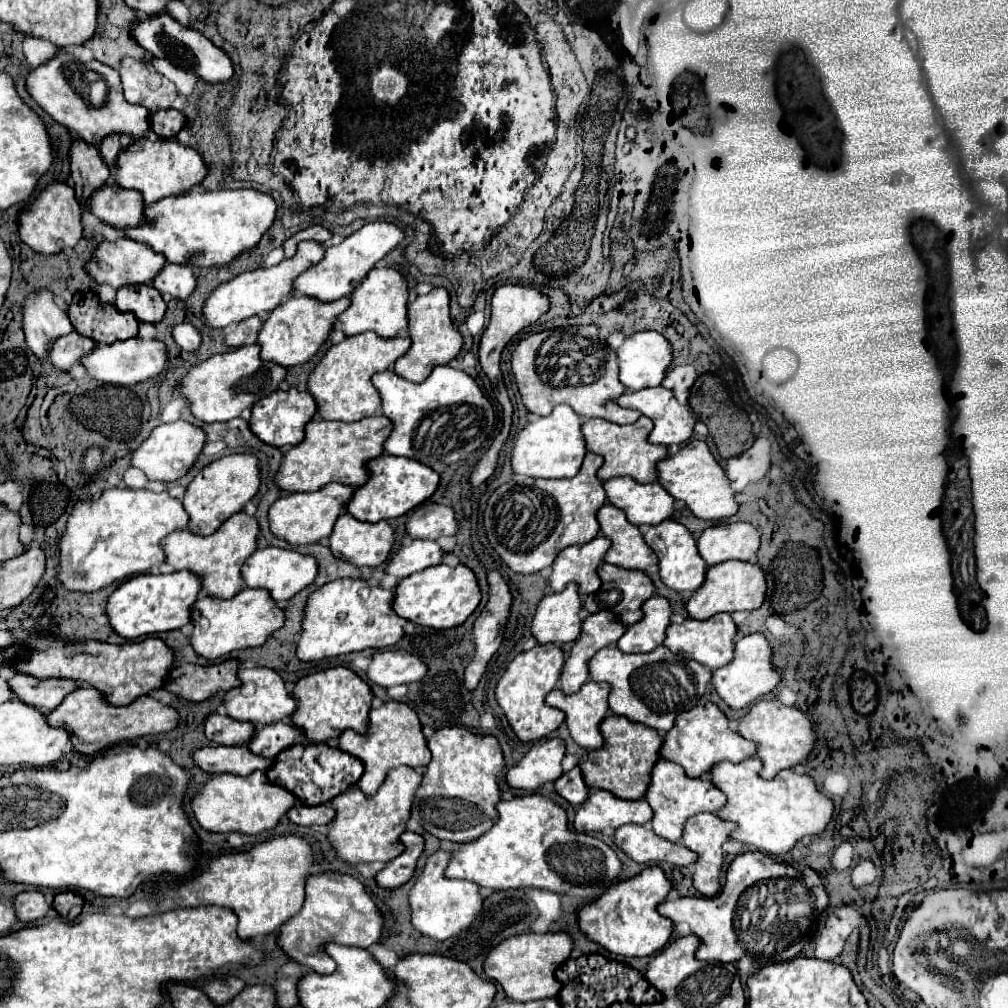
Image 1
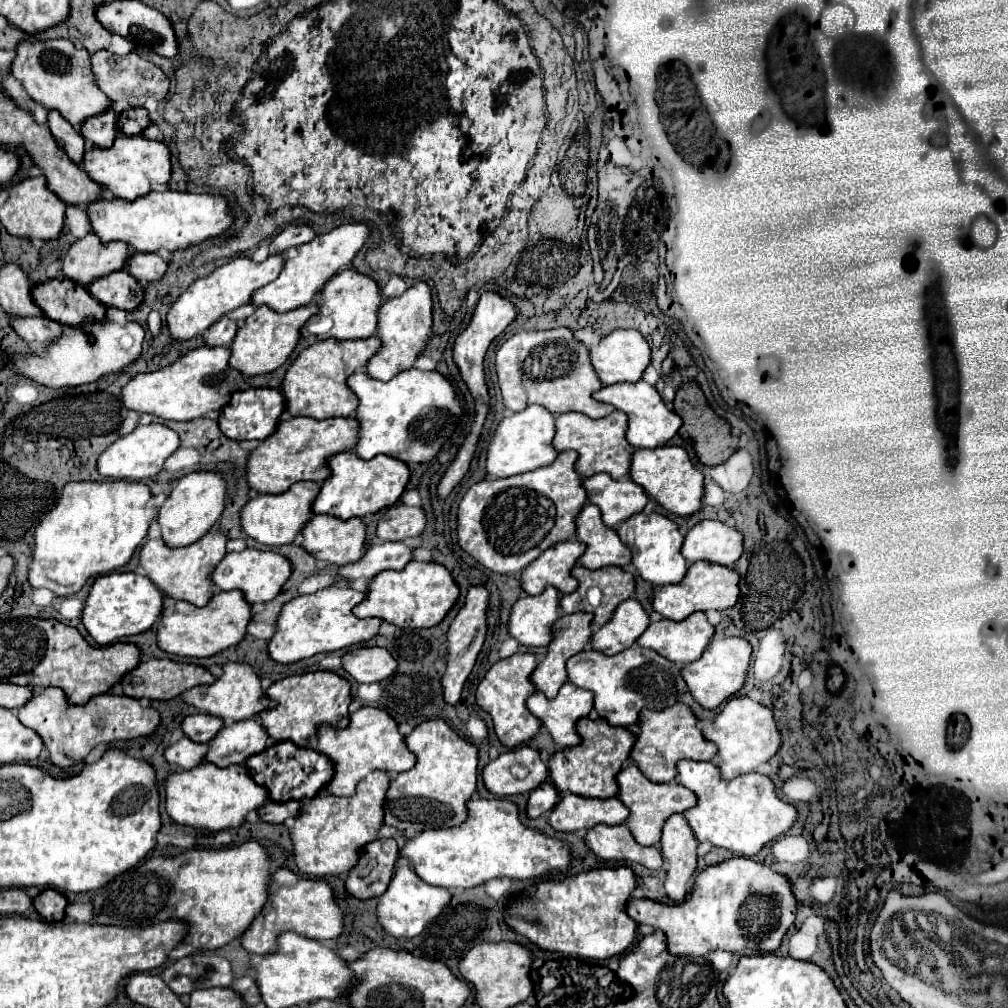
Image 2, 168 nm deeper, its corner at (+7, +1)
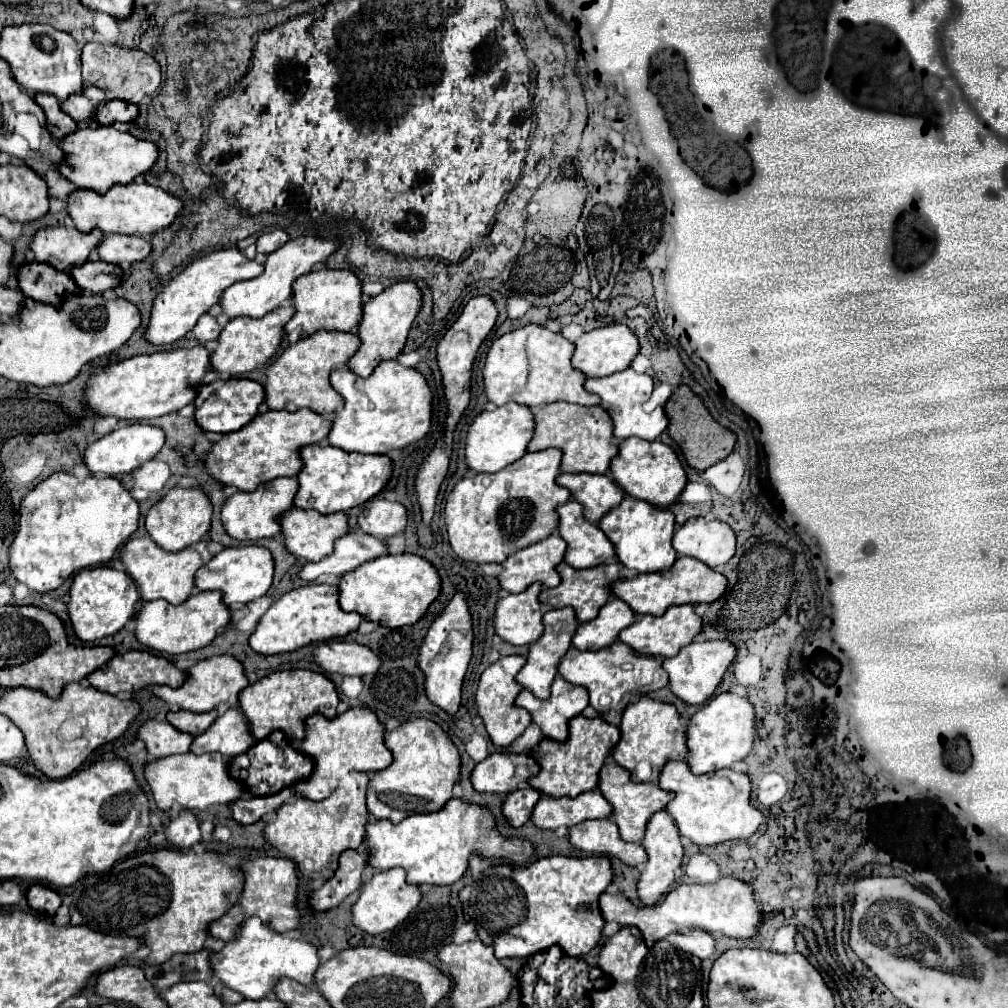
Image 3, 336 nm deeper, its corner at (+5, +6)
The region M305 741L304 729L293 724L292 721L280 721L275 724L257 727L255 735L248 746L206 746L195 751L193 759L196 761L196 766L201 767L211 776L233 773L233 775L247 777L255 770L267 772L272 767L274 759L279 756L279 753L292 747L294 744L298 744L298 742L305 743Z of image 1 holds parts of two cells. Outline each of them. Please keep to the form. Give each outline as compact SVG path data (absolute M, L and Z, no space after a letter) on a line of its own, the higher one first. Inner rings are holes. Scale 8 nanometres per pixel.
M280 721L271 725L257 727L254 737L249 742L249 750L255 755L265 757L274 762L283 750L298 742L305 743L304 729L293 724L292 721Z
M206 746L193 754L196 766L201 767L211 776L233 773L243 777L249 776L255 770L267 772L272 767L272 761L255 755L249 746Z

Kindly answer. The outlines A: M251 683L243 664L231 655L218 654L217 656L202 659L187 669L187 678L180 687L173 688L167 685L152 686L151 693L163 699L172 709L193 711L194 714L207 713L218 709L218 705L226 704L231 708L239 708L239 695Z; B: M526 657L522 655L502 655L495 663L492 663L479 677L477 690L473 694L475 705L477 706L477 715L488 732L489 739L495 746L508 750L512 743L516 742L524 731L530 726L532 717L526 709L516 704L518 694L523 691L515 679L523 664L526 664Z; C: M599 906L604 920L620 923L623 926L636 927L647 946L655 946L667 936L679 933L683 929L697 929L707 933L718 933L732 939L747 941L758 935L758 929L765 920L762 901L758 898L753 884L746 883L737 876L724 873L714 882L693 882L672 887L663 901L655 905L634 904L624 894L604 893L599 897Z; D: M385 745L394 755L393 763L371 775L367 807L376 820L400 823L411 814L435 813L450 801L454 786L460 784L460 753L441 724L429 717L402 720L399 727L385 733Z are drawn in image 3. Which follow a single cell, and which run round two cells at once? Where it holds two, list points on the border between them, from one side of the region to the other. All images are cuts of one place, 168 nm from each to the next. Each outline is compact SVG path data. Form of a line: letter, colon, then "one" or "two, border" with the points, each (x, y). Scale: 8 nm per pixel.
A: one
B: one
C: one
D: one

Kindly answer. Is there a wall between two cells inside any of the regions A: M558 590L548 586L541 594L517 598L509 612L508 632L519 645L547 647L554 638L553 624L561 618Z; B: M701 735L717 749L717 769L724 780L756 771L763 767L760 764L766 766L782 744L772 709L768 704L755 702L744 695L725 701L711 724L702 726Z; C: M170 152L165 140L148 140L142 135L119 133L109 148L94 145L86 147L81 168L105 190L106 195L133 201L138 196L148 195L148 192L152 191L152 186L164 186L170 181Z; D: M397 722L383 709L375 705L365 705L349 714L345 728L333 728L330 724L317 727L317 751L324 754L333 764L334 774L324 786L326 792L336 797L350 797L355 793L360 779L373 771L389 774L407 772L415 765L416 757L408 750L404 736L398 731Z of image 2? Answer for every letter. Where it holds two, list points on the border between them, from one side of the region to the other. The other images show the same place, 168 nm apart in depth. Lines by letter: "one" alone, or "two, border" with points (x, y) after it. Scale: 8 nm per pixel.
A: one
B: one
C: one
D: one

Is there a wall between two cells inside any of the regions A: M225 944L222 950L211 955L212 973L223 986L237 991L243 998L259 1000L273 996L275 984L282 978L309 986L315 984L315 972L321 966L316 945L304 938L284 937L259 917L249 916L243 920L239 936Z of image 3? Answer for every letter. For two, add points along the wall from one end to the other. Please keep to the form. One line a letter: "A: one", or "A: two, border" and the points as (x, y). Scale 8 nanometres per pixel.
A: one

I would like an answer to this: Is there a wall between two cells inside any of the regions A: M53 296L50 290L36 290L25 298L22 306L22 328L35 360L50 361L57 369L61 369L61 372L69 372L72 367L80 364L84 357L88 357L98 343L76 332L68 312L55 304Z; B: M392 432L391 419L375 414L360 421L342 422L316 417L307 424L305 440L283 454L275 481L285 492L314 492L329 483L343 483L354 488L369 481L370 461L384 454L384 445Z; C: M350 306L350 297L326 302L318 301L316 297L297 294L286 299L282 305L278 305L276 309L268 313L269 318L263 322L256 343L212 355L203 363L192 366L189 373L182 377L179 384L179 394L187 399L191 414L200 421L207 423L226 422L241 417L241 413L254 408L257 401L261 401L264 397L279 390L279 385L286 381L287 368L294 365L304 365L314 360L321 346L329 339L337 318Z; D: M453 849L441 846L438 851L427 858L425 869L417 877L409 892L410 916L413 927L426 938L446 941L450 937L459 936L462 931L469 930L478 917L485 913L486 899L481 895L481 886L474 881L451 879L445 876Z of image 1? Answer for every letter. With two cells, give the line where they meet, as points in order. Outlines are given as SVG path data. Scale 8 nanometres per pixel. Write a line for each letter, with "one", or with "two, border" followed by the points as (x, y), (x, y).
A: two, border (75, 332), (69, 332), (59, 337), (51, 345), (49, 351), (50, 360)
B: one
C: two, border (257, 342), (260, 347), (260, 356), (263, 359), (273, 360), (286, 368)
D: one

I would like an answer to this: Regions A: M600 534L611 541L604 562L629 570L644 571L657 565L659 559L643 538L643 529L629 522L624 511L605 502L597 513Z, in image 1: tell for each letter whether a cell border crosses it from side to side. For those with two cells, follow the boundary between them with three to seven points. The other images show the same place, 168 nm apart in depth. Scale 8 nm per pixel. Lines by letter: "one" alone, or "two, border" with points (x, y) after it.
A: one

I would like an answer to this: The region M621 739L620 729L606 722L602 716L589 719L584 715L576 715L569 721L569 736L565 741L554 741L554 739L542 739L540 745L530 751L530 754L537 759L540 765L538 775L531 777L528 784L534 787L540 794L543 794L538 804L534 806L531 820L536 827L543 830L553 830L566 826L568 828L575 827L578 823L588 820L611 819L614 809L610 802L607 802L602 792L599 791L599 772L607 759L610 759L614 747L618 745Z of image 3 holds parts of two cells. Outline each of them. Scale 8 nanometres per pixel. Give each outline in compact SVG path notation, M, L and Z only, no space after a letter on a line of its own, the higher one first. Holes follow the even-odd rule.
M576 715L569 721L569 736L565 741L542 739L540 745L530 751L540 765L538 775L531 777L528 784L540 794L551 797L577 797L586 791L598 788L599 772L607 759L610 759L614 747L621 739L620 729L606 722L602 716L589 719Z
M599 788L593 789L593 791L586 791L581 793L577 797L551 797L544 795L538 801L538 804L534 806L532 811L531 820L536 827L543 830L553 830L559 827L566 826L568 828L575 827L578 823L588 820L601 820L611 819L614 814L614 809L611 807L610 802L607 802Z

